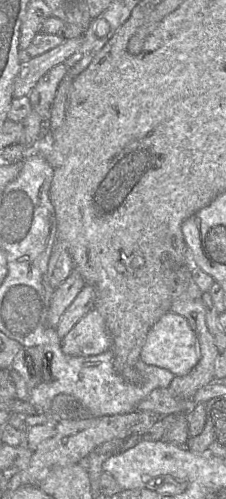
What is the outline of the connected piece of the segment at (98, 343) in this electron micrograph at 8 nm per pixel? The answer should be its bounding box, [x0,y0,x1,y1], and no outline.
[62,308,112,356]

